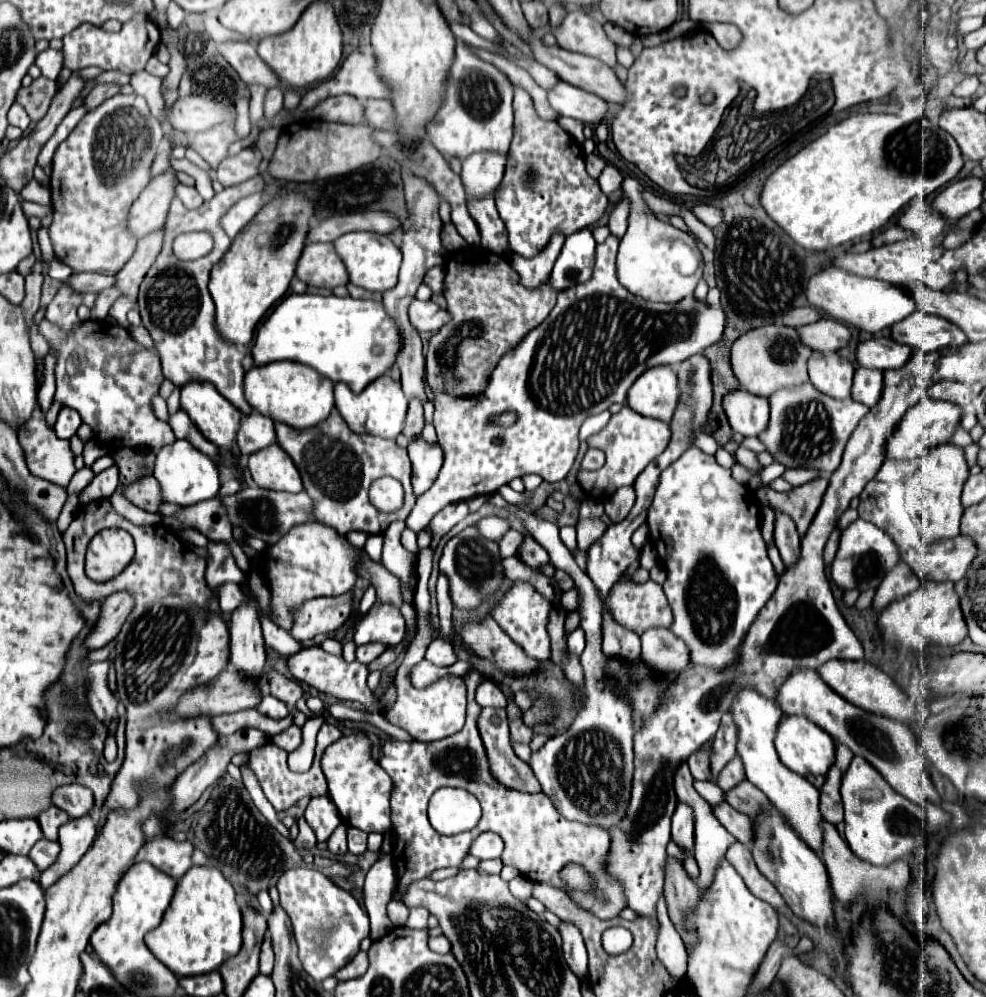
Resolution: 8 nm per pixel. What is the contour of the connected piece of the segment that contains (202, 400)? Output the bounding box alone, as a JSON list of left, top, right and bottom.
[180,382,240,450]

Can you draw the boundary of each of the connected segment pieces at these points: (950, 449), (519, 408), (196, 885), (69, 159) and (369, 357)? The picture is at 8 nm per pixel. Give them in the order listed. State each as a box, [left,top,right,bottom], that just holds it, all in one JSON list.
[[906,444,968,542],[406,234,726,532],[144,866,242,976],[50,94,162,276],[252,294,400,392]]

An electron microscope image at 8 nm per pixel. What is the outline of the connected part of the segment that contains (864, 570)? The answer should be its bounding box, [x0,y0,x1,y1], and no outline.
[830,518,900,592]

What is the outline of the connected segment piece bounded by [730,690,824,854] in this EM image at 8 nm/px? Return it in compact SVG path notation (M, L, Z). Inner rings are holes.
M742 690L736 694L736 700L730 708L734 722L738 726L738 754L744 760L746 778L758 786L768 800L776 806L778 814L788 822L788 826L816 852L822 854L824 844L824 832L822 832L822 814L818 810L818 790L802 776L788 770L774 748L776 728L782 718L782 710L776 702L766 700L764 696L756 694L756 690Z

